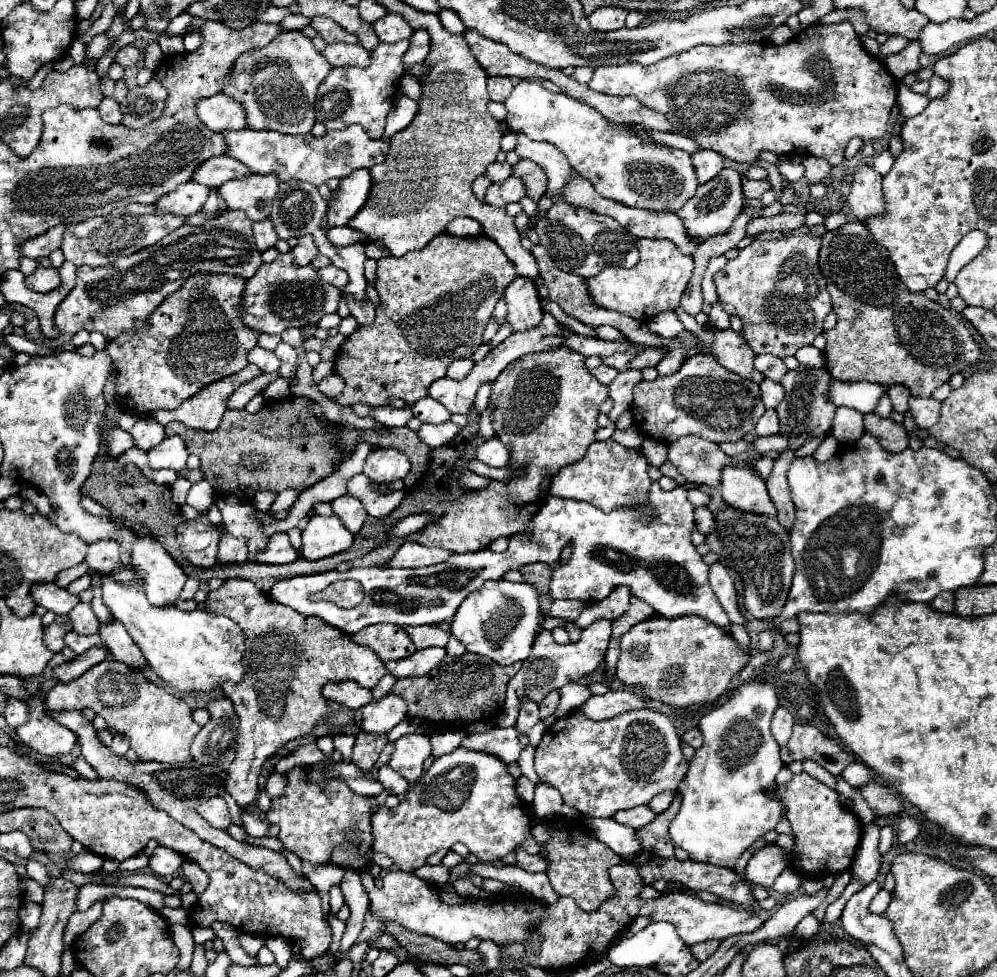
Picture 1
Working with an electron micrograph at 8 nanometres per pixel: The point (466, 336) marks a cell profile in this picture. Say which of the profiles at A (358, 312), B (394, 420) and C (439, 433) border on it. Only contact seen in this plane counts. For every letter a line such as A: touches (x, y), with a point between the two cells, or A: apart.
A: touches (373, 318)
B: touches (369, 405)
C: apart

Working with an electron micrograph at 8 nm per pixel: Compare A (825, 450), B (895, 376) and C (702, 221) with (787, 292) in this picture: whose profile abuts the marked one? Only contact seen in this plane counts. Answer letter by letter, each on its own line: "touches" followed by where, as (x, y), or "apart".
A: apart
B: touches (823, 274)
C: apart

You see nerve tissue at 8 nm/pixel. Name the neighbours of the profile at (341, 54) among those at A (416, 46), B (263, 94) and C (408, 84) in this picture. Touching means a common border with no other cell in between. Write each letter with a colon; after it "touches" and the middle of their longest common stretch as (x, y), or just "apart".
A: apart
B: touches (327, 59)
C: apart

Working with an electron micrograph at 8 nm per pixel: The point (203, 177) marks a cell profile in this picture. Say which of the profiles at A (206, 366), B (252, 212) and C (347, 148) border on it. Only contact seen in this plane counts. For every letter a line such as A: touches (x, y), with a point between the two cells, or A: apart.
A: apart
B: touches (234, 178)
C: touches (238, 160)

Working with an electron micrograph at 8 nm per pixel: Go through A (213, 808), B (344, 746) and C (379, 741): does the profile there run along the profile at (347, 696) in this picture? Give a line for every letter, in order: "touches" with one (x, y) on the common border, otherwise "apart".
A: apart
B: apart
C: apart

